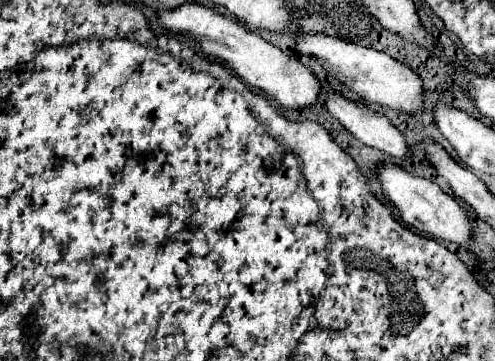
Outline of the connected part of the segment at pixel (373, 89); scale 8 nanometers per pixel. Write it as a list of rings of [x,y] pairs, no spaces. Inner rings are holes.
[[[301,29],[293,35],[293,39],[295,39],[295,51],[299,55],[315,57],[325,71],[329,71],[333,77],[337,77],[341,83],[345,83],[351,91],[361,95],[365,101],[381,103],[401,113],[415,113],[421,109],[423,105],[421,79],[407,65],[391,59],[389,55],[323,33],[305,33]]]

